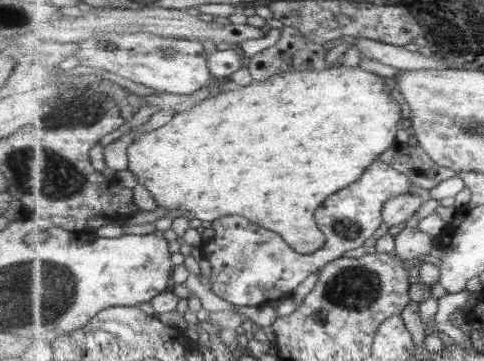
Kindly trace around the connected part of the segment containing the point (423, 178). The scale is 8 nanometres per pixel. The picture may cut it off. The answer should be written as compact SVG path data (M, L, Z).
M411 133L410 137L410 141L404 145L397 142L381 156L380 160L391 164L396 170L429 191L458 176L453 168L440 166L432 160L415 134Z

